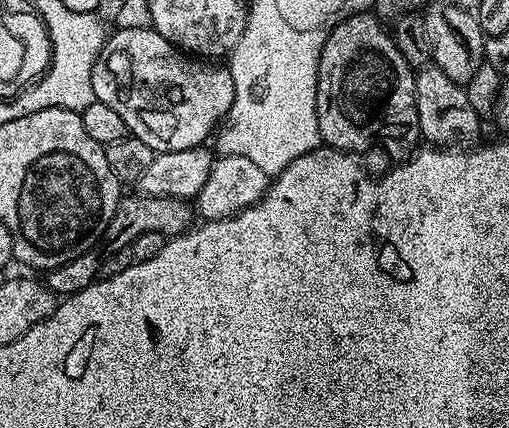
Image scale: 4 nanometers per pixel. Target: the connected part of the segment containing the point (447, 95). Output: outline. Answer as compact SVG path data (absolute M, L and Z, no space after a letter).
M425 66L416 72L414 102L418 110L420 135L429 145L472 146L481 139L482 118L476 113L474 106L470 106L467 87L442 74L440 68Z

